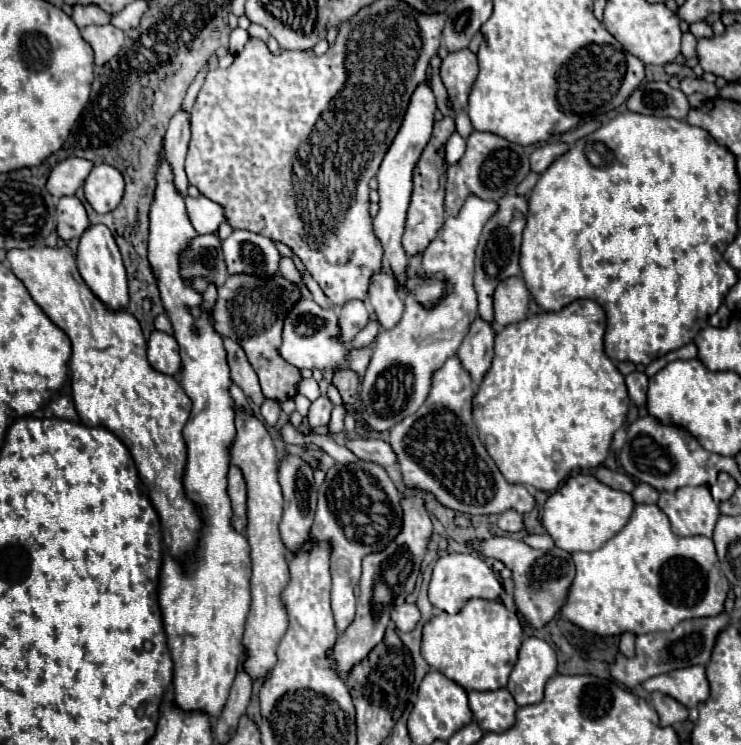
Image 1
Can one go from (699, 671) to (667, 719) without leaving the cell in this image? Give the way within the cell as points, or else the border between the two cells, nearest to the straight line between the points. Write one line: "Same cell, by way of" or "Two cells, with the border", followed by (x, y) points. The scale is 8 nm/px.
Two cells, with the border (648, 695), (654, 691), (662, 692), (692, 711)

